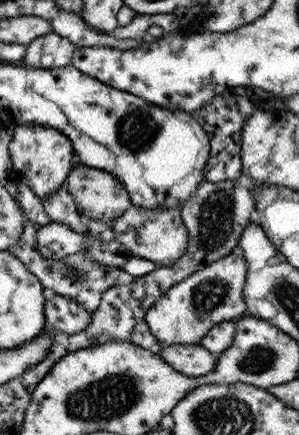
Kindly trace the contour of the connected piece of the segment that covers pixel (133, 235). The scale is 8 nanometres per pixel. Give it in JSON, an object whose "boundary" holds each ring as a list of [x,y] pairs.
{"boundary":[[[131,204],[110,226],[113,239],[124,245],[132,256],[149,260],[157,266],[174,264],[187,247],[187,231],[182,225],[179,208],[176,207],[168,210],[149,210]]]}

